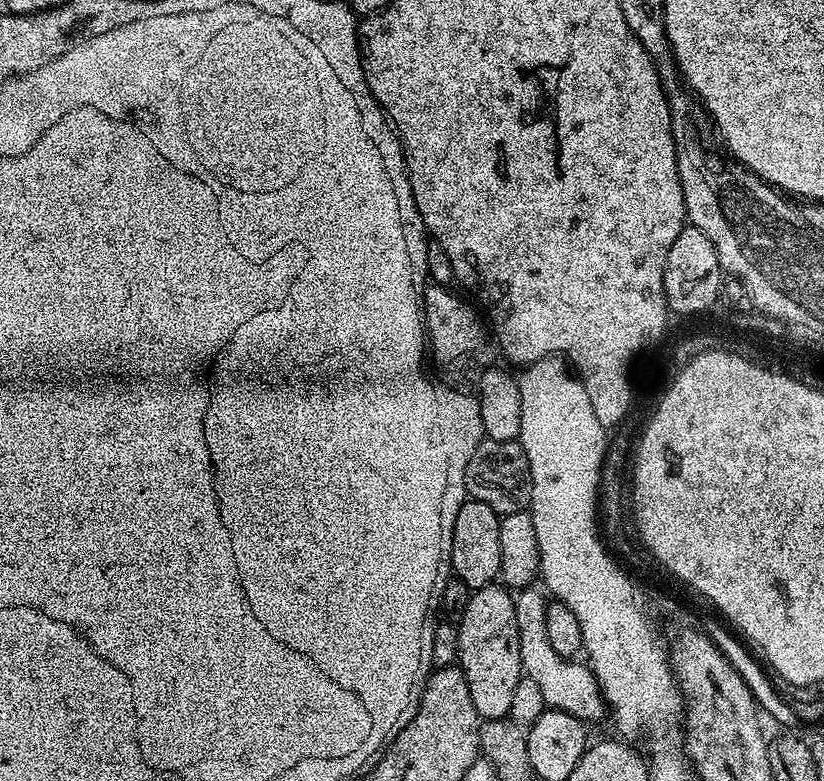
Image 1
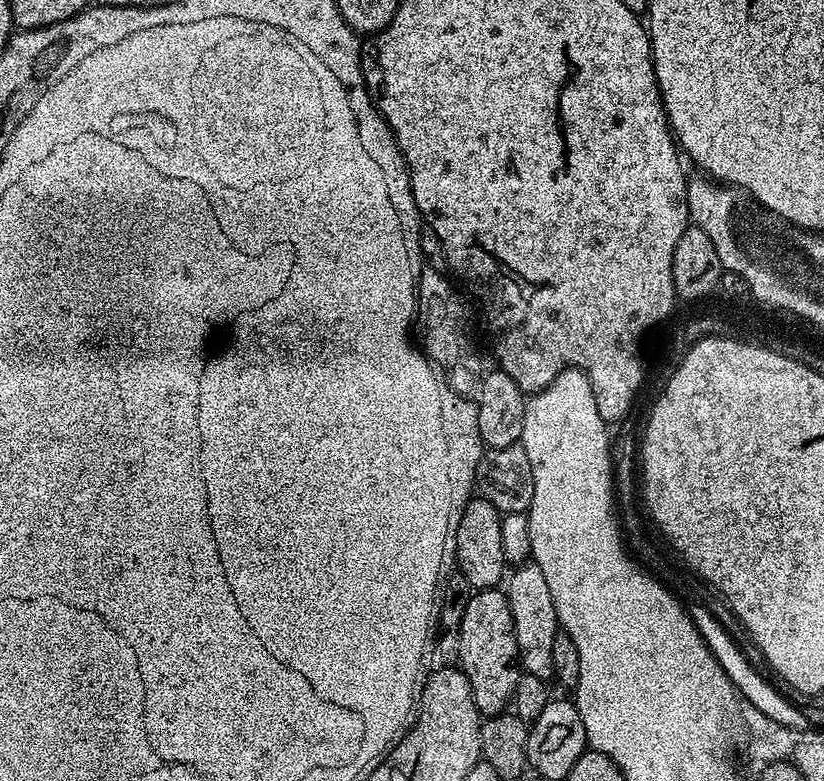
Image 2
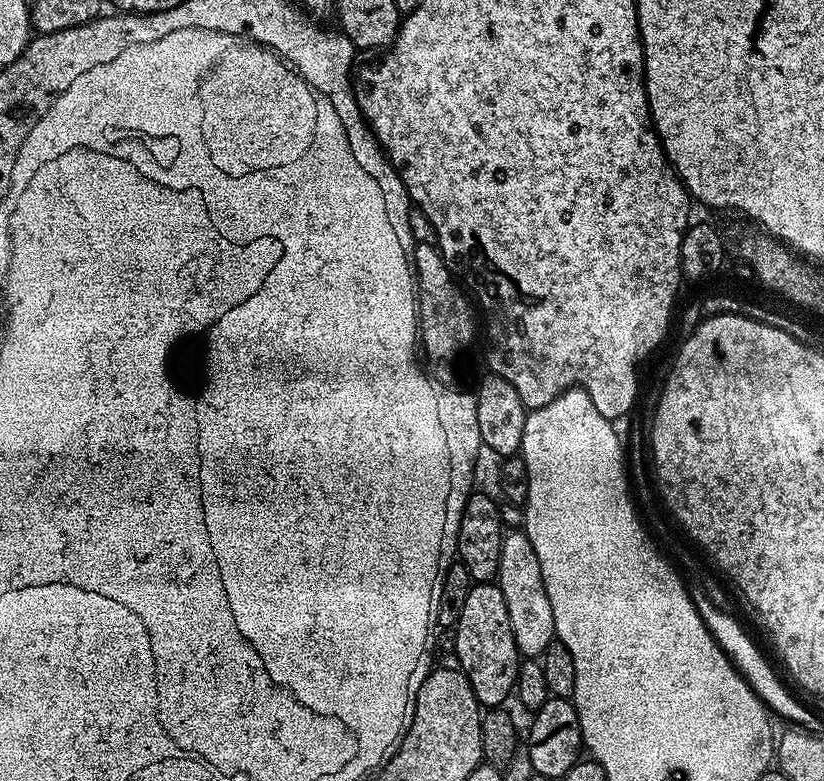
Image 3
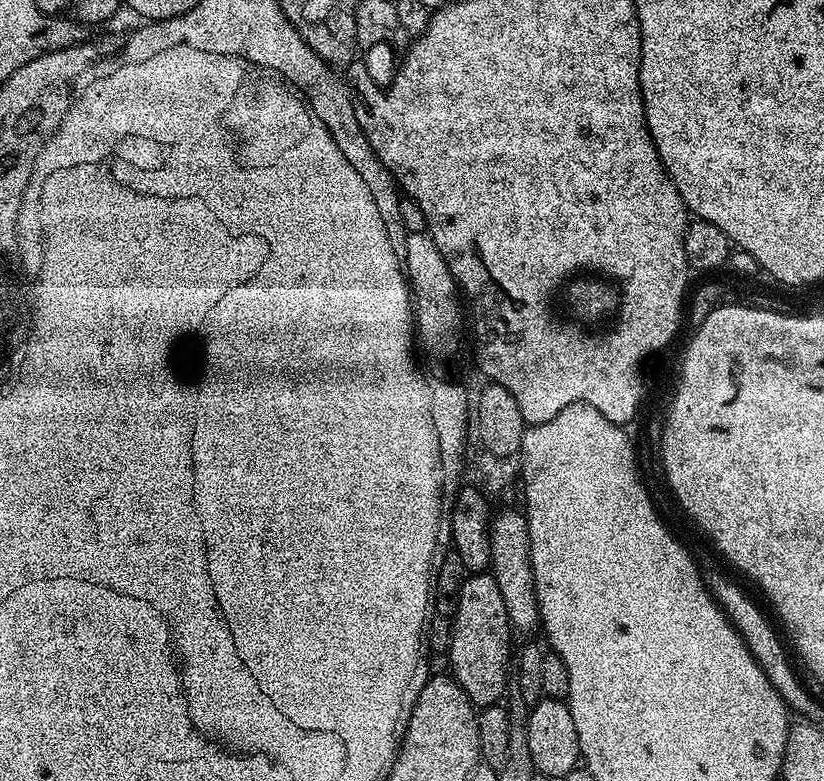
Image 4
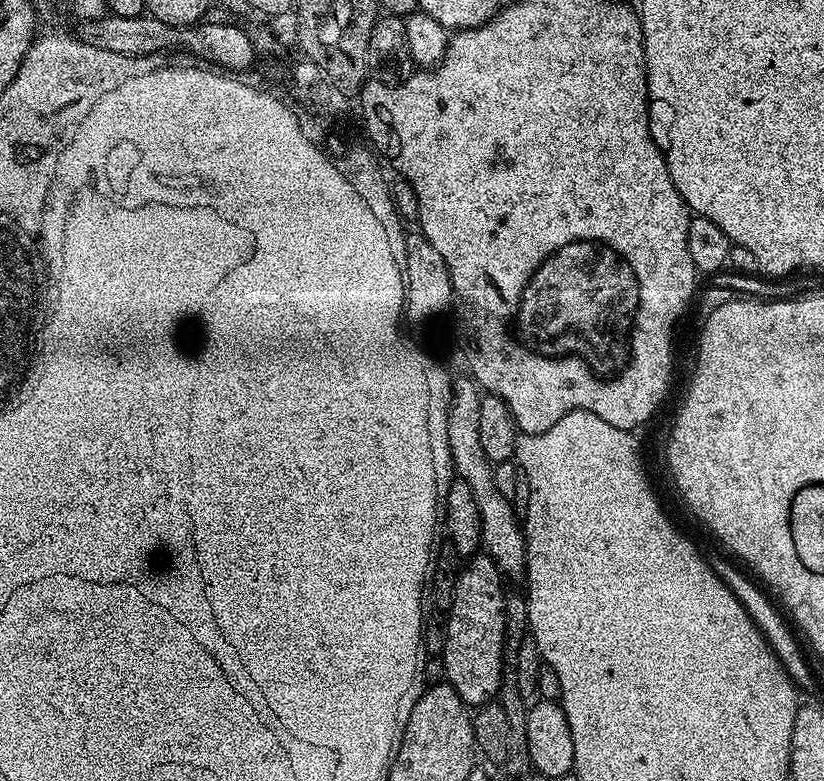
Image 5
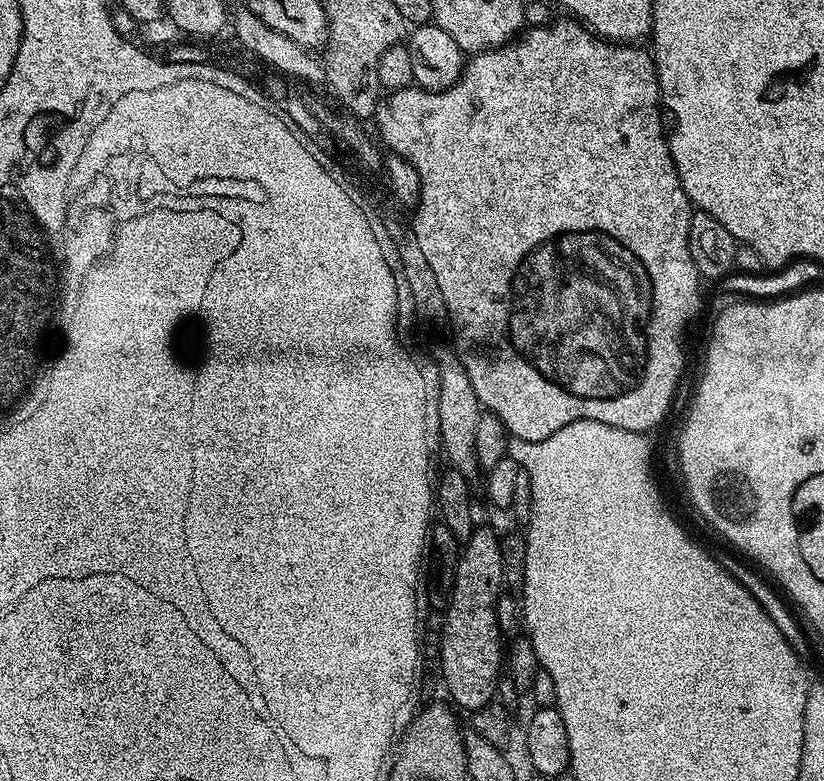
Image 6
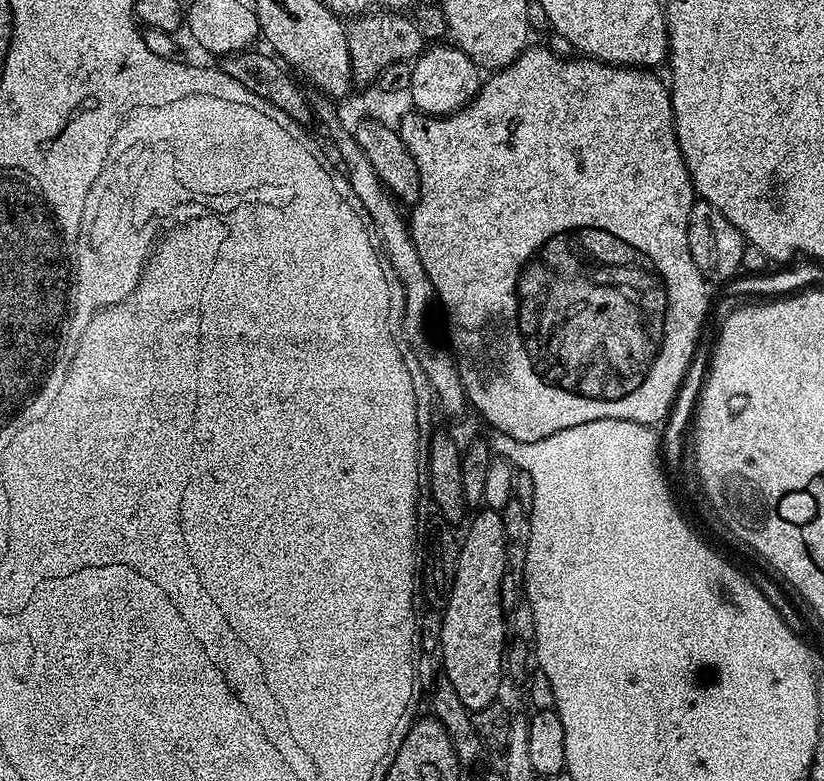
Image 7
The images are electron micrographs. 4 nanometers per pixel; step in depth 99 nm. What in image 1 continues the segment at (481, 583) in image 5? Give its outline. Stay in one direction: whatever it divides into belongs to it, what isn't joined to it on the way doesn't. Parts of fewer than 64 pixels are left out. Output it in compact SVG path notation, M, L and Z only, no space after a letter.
M496 582L475 589L466 602L466 610L458 617L458 627L458 666L464 671L466 686L470 686L474 710L484 720L505 719L514 698L514 686L518 686L522 675L513 593Z

